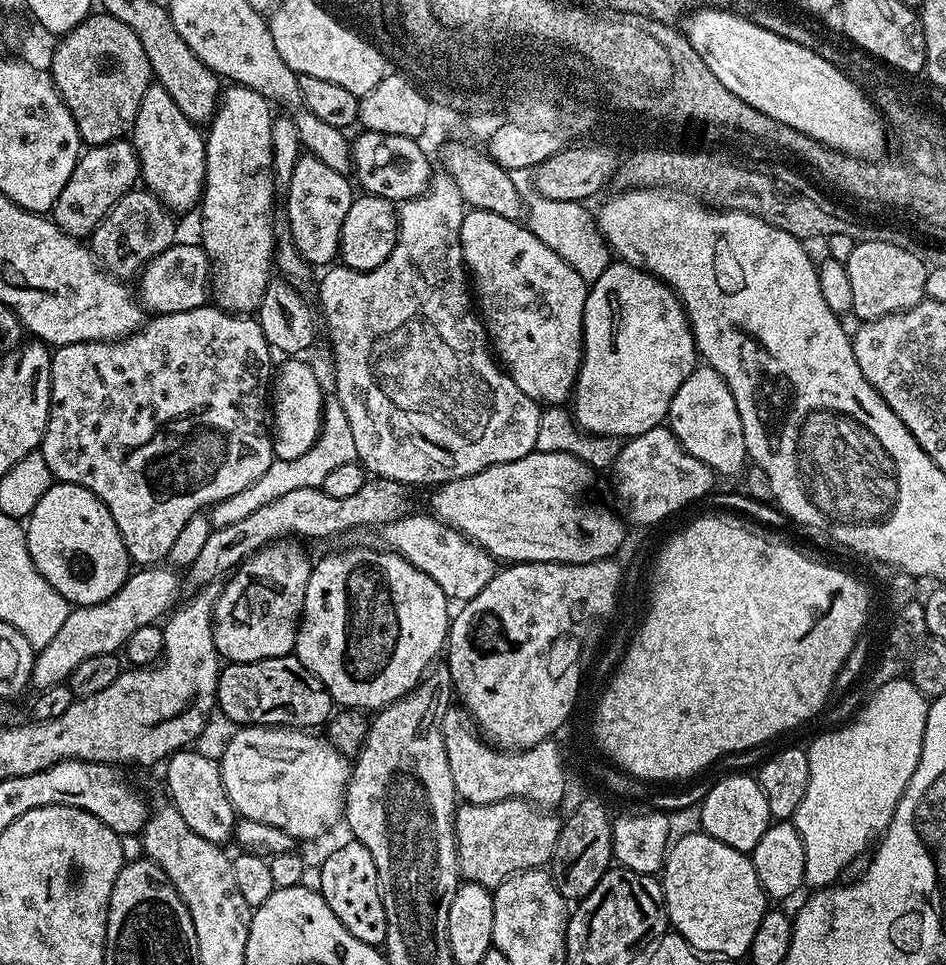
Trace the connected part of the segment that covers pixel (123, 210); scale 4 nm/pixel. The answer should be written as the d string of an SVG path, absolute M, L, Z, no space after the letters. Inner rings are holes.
M127 192L92 231L90 251L104 271L111 272L117 278L128 278L131 272L139 273L145 264L162 254L162 250L177 243L176 220L177 217L152 192Z

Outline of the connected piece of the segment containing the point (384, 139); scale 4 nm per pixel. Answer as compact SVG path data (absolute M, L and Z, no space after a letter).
M361 131L361 136L351 141L351 175L356 175L355 183L360 183L361 193L386 198L393 202L403 202L420 196L428 187L432 164L426 153L420 149L421 141L411 136L382 134Z

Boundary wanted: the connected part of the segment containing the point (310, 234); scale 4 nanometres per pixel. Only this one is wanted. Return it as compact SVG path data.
M309 154L301 155L299 162L294 166L294 174L286 185L286 226L292 232L294 246L302 254L302 258L306 258L308 264L328 266L340 255L342 222L346 222L346 214L354 199L354 188L350 180L348 185L348 180L347 175L330 169L324 162Z

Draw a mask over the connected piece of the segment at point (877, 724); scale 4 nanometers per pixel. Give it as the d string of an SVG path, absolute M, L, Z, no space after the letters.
M908 678L886 682L871 695L869 700L863 701L854 718L839 726L829 727L829 732L814 737L812 745L806 748L810 762L810 782L802 802L798 802L794 823L806 850L804 882L812 890L835 885L843 877L840 875L844 867L854 863L864 851L867 853L873 841L884 835L910 778L914 778L918 758L922 758L929 697L920 693Z

